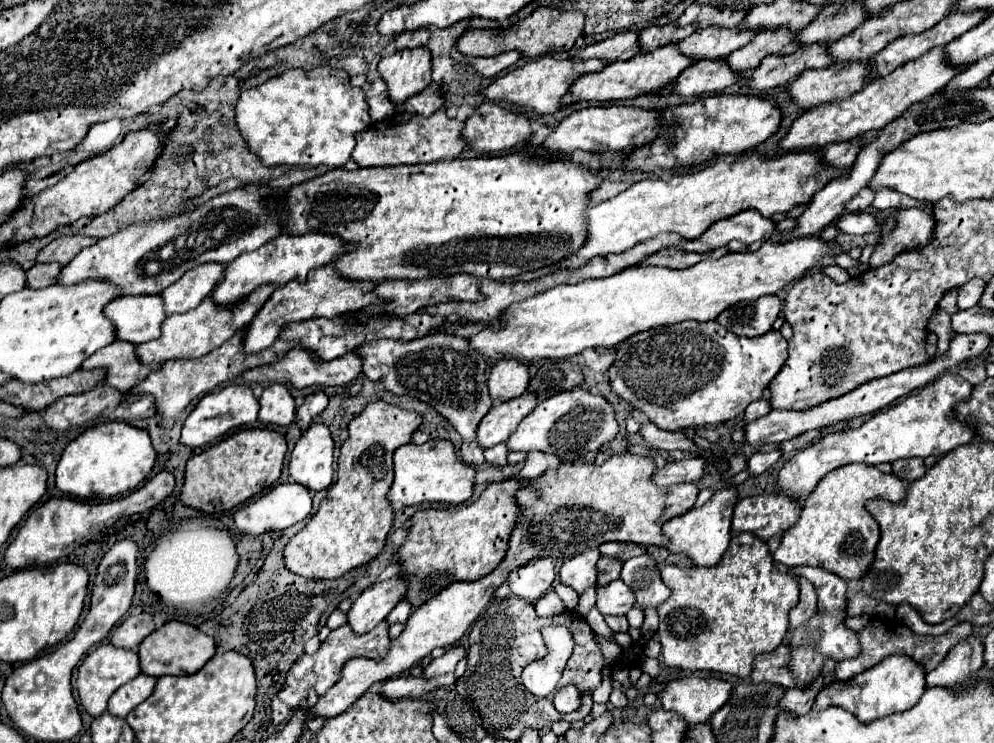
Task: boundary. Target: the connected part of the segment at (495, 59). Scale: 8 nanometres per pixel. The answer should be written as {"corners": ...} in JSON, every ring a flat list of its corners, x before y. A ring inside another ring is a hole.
{"corners":[[513,50,513,52,505,52,505,54,497,54,497,56,489,56,489,58,469,58,469,64,481,74,481,76,497,76,501,74,503,70,507,70,509,66,517,64,519,58,523,54]]}

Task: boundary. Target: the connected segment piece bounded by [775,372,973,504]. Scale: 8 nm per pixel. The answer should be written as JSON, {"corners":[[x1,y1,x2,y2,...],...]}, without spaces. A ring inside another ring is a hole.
{"corners":[[945,372,941,378,921,388,917,396,907,396,903,402,897,402,895,406,873,414,861,428,845,432,829,432,811,446,799,450,779,470,775,484,777,490,785,492,795,502,803,504,805,498,813,492,813,488,817,488,821,478,839,466,853,462,877,466,901,458,915,458,915,456,927,458,931,454,945,456,947,452,971,442,973,438,971,426,957,420,951,412,957,402,969,398,971,390,973,386,965,378,961,378,959,374]]}

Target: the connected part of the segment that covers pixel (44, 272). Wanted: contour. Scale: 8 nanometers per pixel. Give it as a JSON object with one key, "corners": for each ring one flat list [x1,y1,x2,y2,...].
{"corners":[[35,264,27,270,27,288,47,288,55,284,57,272,61,270,61,264]]}

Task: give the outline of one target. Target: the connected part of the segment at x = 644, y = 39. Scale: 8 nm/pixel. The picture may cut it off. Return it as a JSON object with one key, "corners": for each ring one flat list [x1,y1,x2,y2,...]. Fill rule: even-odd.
{"corners":[[667,24,667,26,651,26,651,28,645,28,641,34,639,34,639,46,641,50,645,52,651,52,651,50,657,50,661,46,667,46,667,44,675,44,677,40,683,40,685,36,693,34,697,30,697,26,685,26,685,28,679,28,677,24]]}

